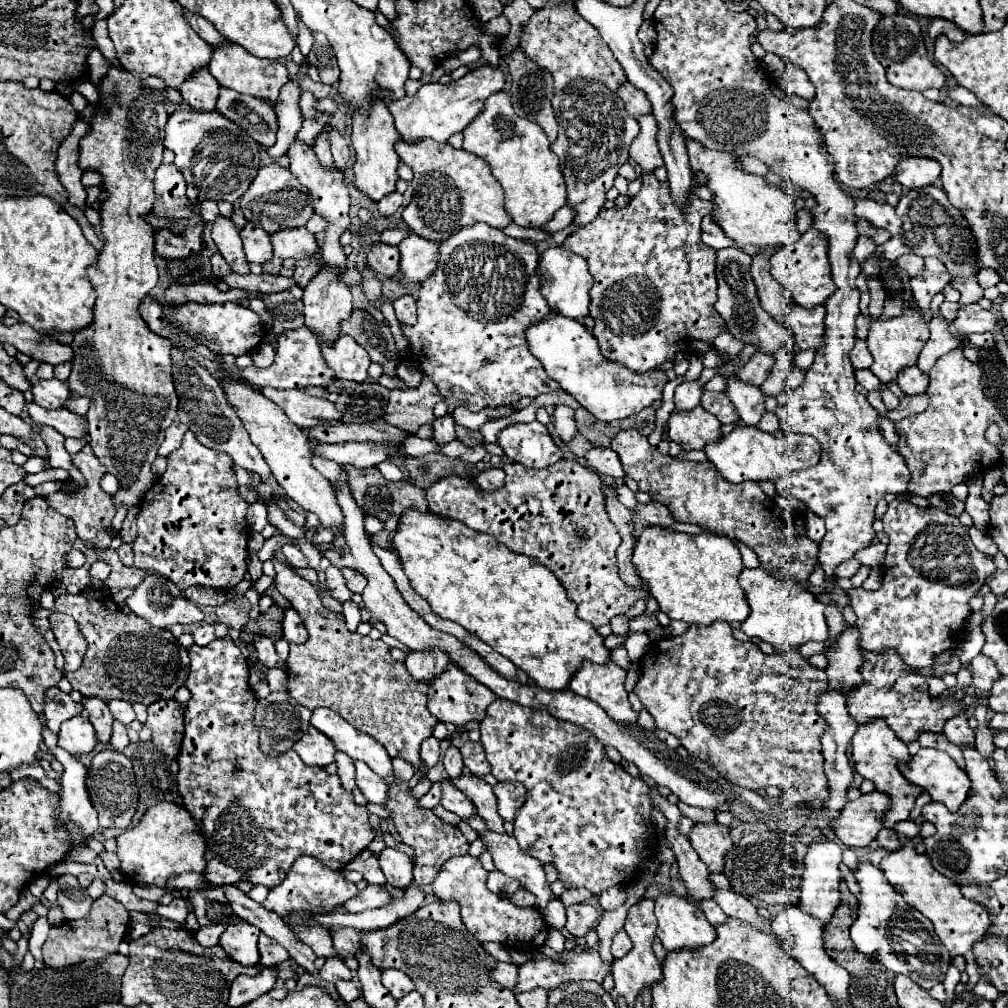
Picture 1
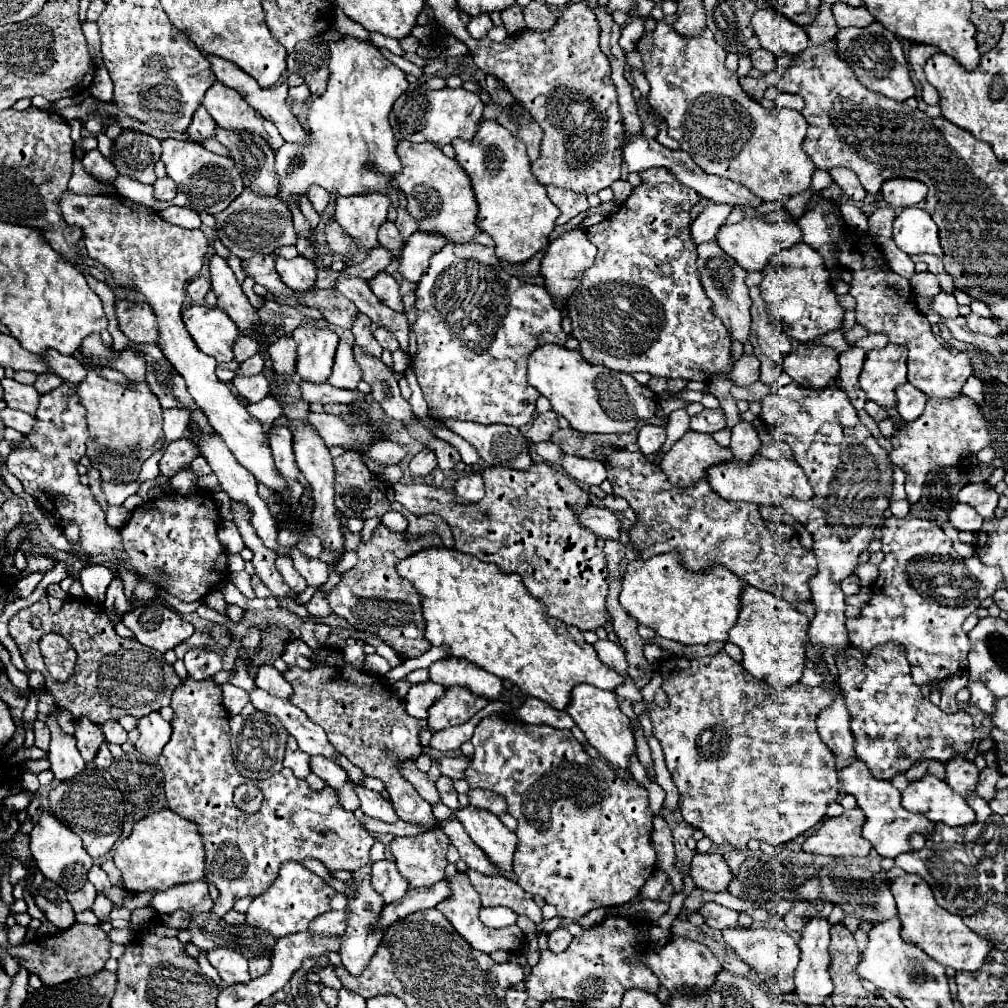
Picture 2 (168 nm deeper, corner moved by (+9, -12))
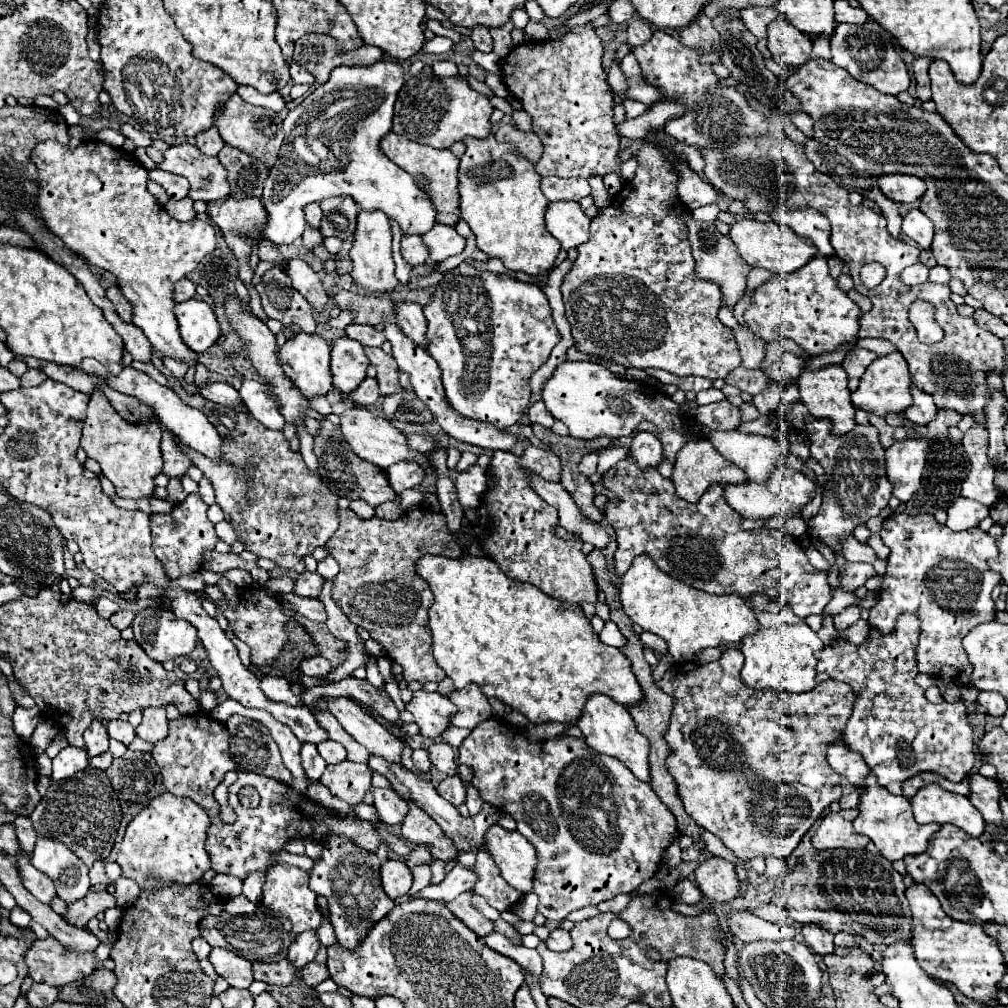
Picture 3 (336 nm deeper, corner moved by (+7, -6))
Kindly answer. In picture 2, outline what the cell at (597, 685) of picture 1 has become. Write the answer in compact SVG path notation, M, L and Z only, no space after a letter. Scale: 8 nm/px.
M578 684L572 690L572 702L568 704L568 714L574 718L576 726L584 732L584 736L588 738L590 746L594 746L604 758L608 758L612 764L620 766L620 768L628 768L628 758L634 752L634 734L632 734L632 726L626 714L622 714L622 710L618 708L616 702L616 694L610 690L600 690L592 684Z

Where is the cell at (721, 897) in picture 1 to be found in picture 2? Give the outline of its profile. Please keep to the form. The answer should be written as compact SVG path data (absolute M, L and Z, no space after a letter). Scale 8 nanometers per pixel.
M724 928L724 942L732 946L750 966L754 966L760 974L762 984L772 992L772 996L780 996L794 990L794 970L800 960L800 950L788 932L782 930L754 930L754 928Z

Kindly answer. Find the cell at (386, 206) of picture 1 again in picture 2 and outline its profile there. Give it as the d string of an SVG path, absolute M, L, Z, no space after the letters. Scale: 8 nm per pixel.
M384 222L382 226L380 226L380 230L378 230L378 242L382 244L382 246L386 246L388 250L392 250L394 252L394 258L400 258L400 248L402 248L402 238L400 238L400 234L398 234L398 228L394 226L394 222Z

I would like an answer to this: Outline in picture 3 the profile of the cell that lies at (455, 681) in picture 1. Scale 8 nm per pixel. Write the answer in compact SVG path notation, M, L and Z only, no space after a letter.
M468 684L462 690L454 690L450 700L458 706L458 714L452 718L452 726L458 728L476 728L480 722L490 718L490 704L488 698L478 690L478 686Z

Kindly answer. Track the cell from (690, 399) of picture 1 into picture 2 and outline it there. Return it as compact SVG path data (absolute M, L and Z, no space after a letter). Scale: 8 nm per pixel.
M646 424L646 426L640 428L638 446L640 446L640 450L642 450L646 456L656 454L664 442L666 442L666 424L664 424L664 426Z

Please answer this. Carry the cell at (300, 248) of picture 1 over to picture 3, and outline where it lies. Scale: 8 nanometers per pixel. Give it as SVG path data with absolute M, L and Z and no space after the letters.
M290 260L286 266L286 274L292 280L292 286L310 302L310 306L316 312L324 312L330 296L326 294L326 290L322 288L322 282L318 278L318 274L304 262L304 260Z

